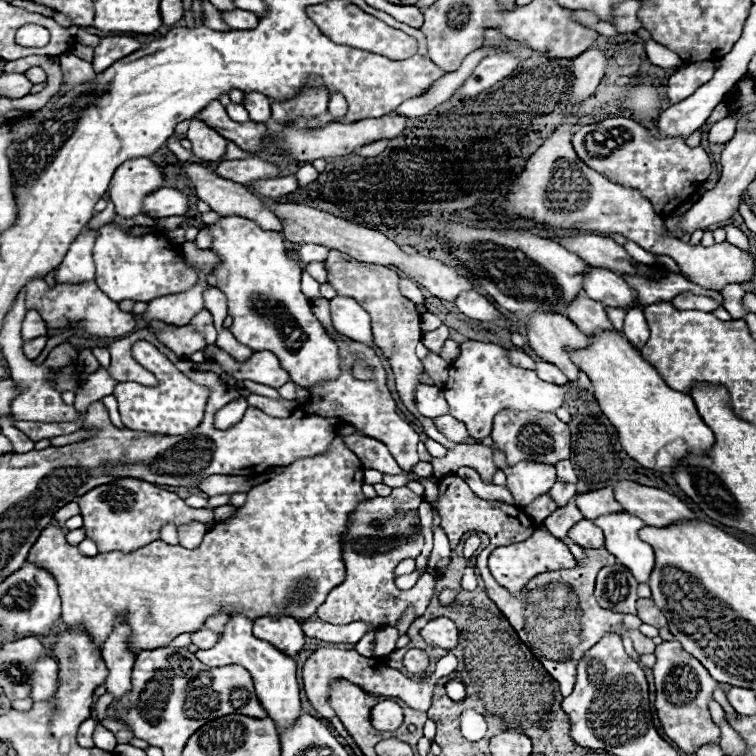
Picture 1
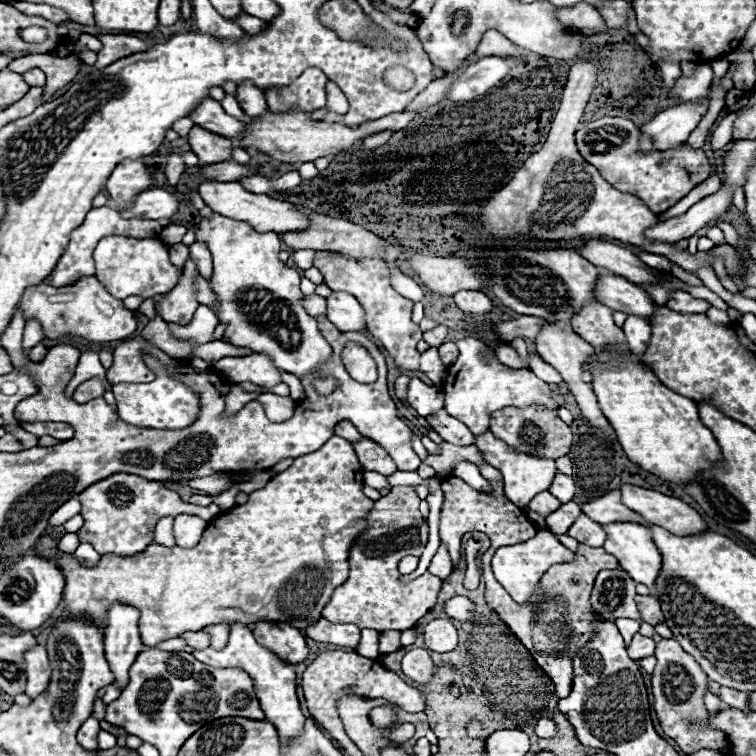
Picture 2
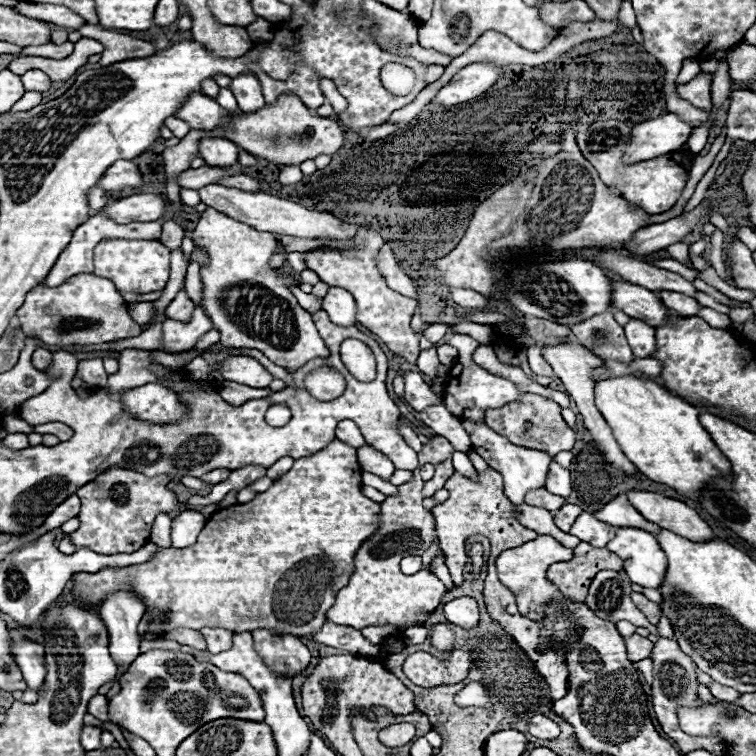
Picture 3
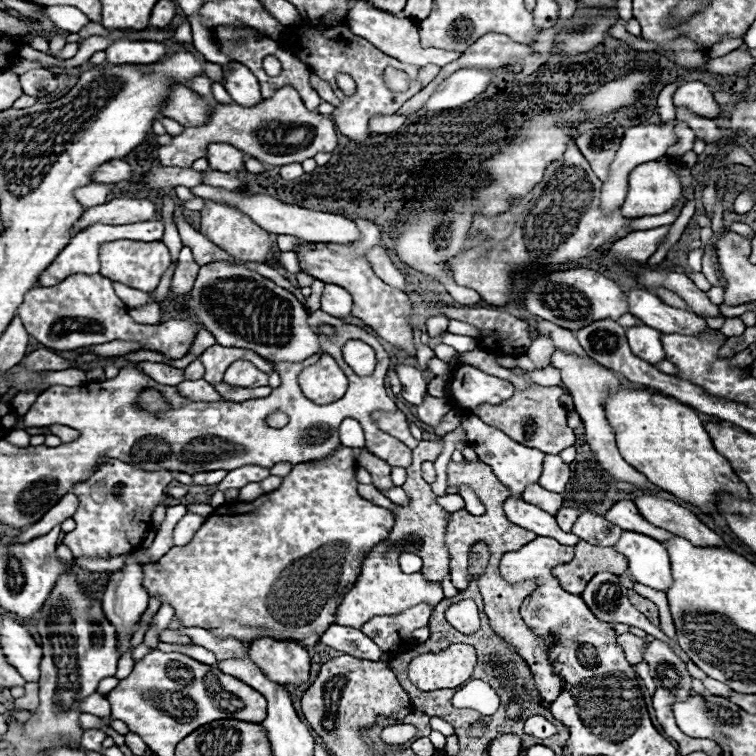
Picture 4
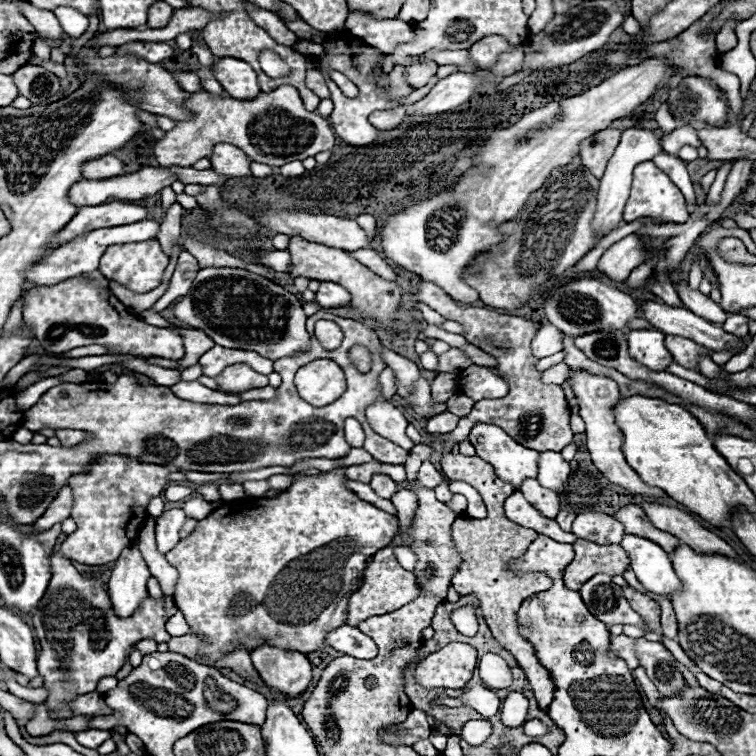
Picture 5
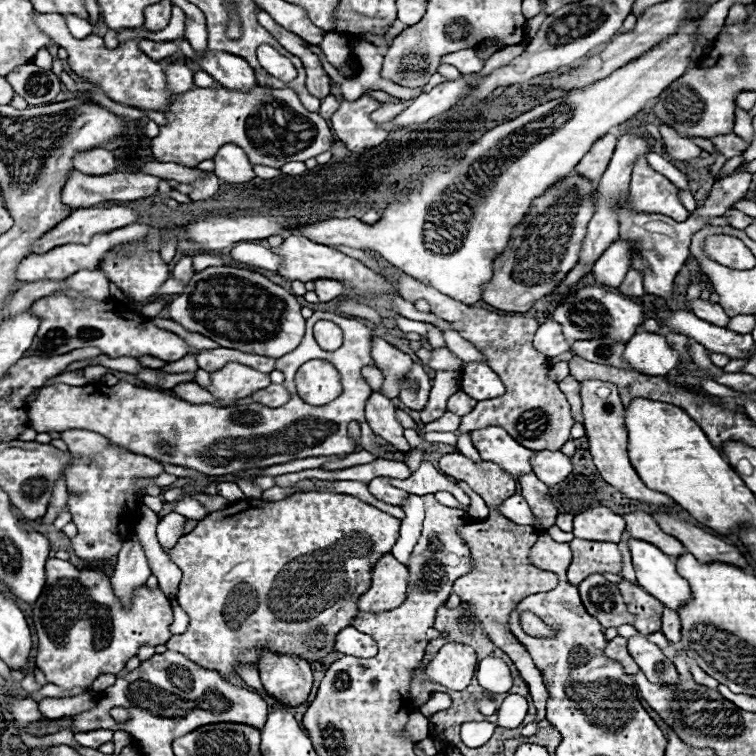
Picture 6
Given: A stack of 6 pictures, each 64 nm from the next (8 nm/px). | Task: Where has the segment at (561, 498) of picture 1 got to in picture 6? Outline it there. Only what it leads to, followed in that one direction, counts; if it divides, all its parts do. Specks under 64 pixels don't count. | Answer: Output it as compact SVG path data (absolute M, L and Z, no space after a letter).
M542 450L542 452L534 454L532 468L534 468L534 474L546 486L556 486L556 484L560 484L562 480L568 478L568 474L572 472L572 462L560 450L558 452Z

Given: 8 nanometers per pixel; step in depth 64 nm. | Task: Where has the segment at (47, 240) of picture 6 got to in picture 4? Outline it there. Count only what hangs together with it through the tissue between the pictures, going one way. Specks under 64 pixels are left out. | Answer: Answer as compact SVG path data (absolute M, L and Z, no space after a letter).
M114 198L102 206L86 208L82 218L70 230L72 234L94 222L102 224L134 224L134 220L152 220L156 216L156 204L148 198Z

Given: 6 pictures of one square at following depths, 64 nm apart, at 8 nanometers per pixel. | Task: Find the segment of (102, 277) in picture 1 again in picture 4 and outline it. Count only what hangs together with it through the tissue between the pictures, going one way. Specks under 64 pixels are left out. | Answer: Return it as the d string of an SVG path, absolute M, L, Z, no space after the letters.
M116 240L100 246L100 274L110 278L112 282L120 282L124 286L152 292L158 288L162 274L172 264L170 252L162 242L134 242L134 240Z

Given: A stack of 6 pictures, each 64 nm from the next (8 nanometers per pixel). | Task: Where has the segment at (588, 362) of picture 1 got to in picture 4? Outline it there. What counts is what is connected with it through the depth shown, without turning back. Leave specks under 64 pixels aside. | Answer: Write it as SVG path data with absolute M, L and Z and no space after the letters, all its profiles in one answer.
M620 384L618 390L614 390L614 392L606 392L602 406L604 406L610 426L614 428L616 442L618 442L618 448L620 448L624 460L628 464L632 464L638 472L642 472L652 484L668 490L676 498L692 502L694 506L698 506L704 512L714 510L720 490L726 490L740 498L748 496L748 488L738 480L738 476L730 468L730 462L720 452L716 452L716 448L712 446L712 440L710 440L708 432L704 430L704 424L694 408L680 404L678 400L674 400L658 390L628 388L624 384Z

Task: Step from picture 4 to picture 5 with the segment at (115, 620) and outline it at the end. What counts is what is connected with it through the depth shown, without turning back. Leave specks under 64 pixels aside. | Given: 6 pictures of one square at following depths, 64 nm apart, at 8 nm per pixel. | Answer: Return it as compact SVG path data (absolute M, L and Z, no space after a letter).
M130 546L116 560L112 576L108 580L108 598L118 618L128 618L136 612L144 598L148 598L146 580L150 572L136 546Z

